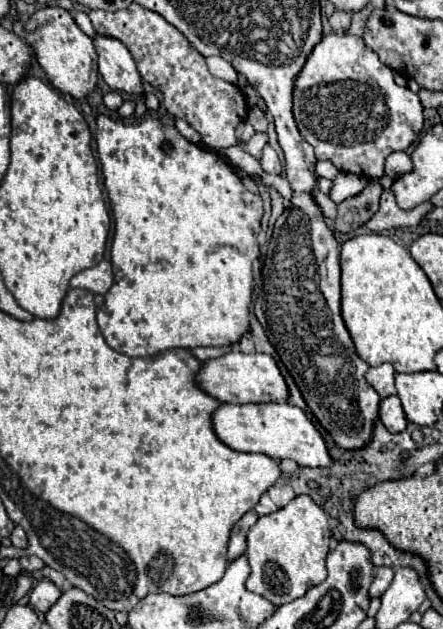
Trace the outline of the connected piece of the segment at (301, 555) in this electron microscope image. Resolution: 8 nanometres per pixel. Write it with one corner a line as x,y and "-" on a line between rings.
297,496
275,514
259,518
247,534
245,556
251,566
251,576
245,582
247,590
267,598
275,608
305,596
311,586
327,578
325,560
329,554
329,540
331,530
327,514
309,496

